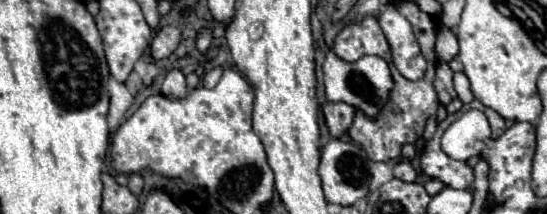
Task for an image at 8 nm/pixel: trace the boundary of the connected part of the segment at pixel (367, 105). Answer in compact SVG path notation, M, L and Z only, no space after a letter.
M333 50L327 52L325 62L323 62L323 72L325 72L325 90L327 90L327 100L331 102L345 102L349 106L355 106L363 110L367 116L375 116L387 102L387 94L393 86L391 82L391 72L387 62L379 56L363 56L361 60L349 64L339 60Z

